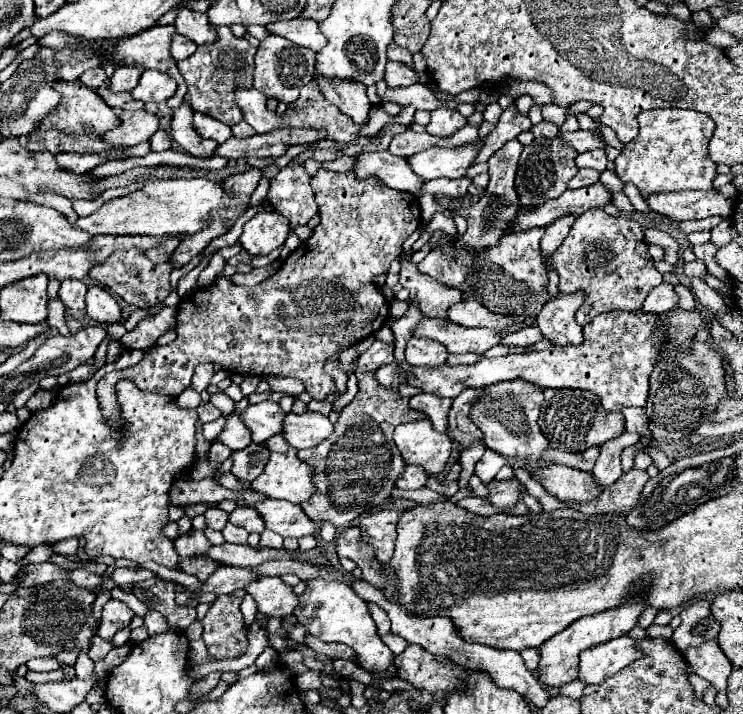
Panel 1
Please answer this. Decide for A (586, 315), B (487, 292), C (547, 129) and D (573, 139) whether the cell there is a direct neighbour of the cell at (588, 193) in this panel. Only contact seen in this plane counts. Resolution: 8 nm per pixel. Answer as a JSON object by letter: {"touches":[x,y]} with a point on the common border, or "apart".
{"A":{"touches":[589,209]},"B":{"touches":[528,229]},"C":"apart","D":"apart"}

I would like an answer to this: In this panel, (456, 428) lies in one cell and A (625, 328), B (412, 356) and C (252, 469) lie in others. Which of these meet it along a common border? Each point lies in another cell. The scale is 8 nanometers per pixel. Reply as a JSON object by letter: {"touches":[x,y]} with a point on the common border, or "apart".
{"A":{"touches":[467,390]},"B":"apart","C":"apart"}

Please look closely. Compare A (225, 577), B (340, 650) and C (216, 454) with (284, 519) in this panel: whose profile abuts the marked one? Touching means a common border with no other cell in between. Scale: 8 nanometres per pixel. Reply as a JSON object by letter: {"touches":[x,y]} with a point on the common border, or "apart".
{"A":"apart","B":"apart","C":"apart"}

